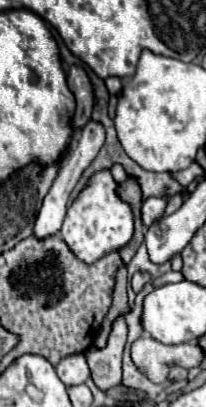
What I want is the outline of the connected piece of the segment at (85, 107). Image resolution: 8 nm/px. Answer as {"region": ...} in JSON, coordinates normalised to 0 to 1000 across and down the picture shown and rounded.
{"region":[[[345,165],[325,174],[325,209],[364,238],[364,278],[345,287],[345,317],[393,322],[442,287],[451,268],[451,214],[422,179],[393,165]]]}

